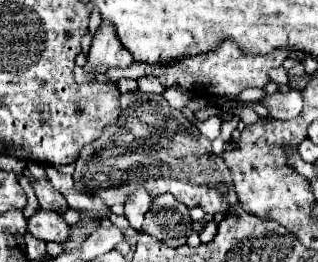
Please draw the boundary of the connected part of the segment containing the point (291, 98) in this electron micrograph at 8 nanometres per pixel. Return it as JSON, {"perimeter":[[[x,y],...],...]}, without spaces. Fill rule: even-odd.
{"perimeter":[[[292,89],[286,93],[266,95],[260,103],[266,105],[272,119],[294,119],[302,111],[302,93]]]}

